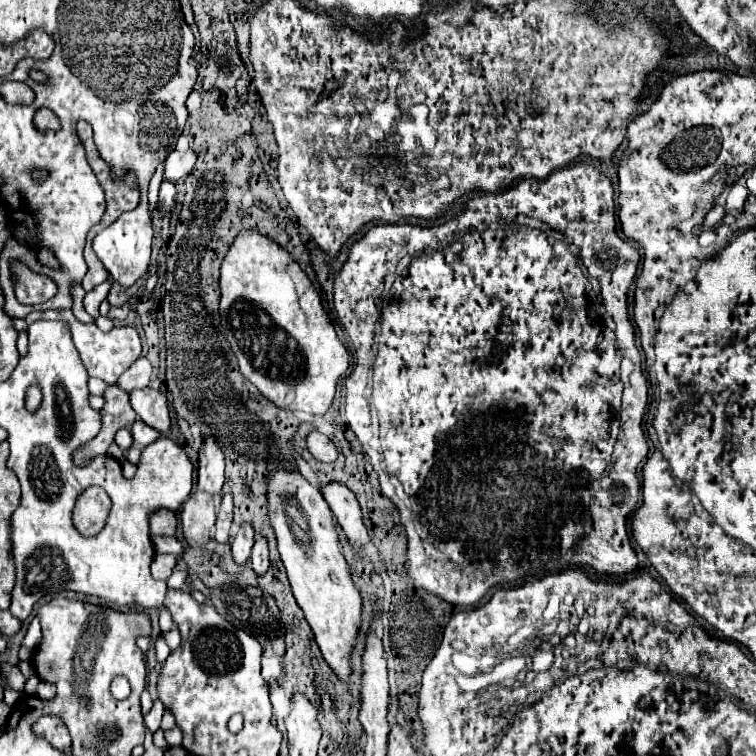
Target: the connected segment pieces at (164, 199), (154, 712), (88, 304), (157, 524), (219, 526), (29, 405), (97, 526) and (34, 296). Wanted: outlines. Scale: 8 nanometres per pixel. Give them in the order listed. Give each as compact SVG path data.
M162 181L160 185L160 213L168 213L174 205L174 195L176 195L176 189L174 189L174 181Z
M156 701L152 705L152 709L144 715L144 725L148 727L148 731L158 731L160 729L160 721L162 721L162 715L164 715L164 703L162 701Z
M104 281L98 287L94 287L90 293L86 293L86 297L84 297L84 309L86 309L86 313L90 313L92 317L98 317L100 315L98 307L100 307L102 299L106 299L108 291L110 291L110 283Z
M160 509L150 517L150 533L154 535L176 535L176 525L176 515L166 509Z
M224 493L222 503L218 509L218 519L216 519L216 541L226 543L230 539L230 525L232 525L232 495Z
M36 383L30 385L30 391L26 393L26 409L28 411L36 411L42 405L42 391Z
M88 487L78 497L78 503L74 507L74 527L80 535L98 535L102 527L106 525L106 515L110 511L110 497L102 487Z
M18 263L12 269L16 271L16 297L20 303L38 305L38 303L48 301L56 294L56 284L50 277L36 275Z

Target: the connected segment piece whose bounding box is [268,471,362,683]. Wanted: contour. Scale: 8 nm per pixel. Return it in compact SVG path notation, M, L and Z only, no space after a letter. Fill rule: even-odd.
M274 473L268 483L268 503L270 521L278 539L278 551L296 603L300 605L328 667L336 673L338 681L350 683L350 655L362 625L362 595L354 585L350 565L338 547L334 515L324 503L322 493L300 473Z

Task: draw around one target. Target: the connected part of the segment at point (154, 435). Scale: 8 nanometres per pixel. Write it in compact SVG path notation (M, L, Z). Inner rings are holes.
M136 421L136 423L132 425L132 437L134 437L134 443L138 443L138 445L146 447L146 445L154 443L154 441L160 437L160 433L158 433L156 429L148 427L146 423L142 423L142 421Z

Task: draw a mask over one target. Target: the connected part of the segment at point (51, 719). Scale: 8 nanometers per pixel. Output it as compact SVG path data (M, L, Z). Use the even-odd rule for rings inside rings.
M56 715L40 717L34 725L34 731L40 733L42 737L46 737L54 747L58 747L66 753L70 751L70 733L66 731L66 725L62 723L62 719L58 719Z

